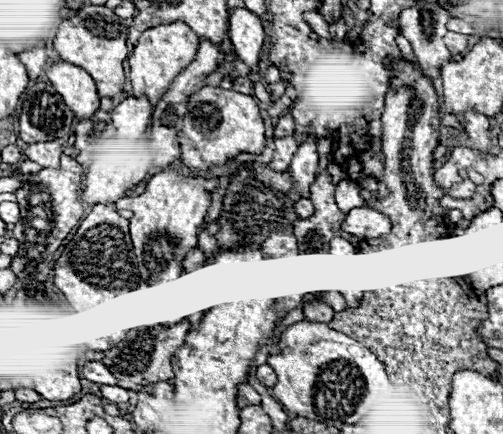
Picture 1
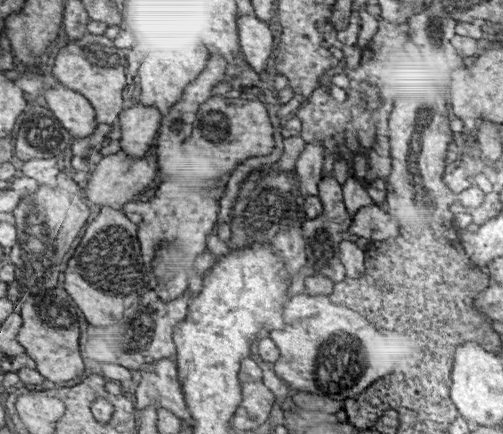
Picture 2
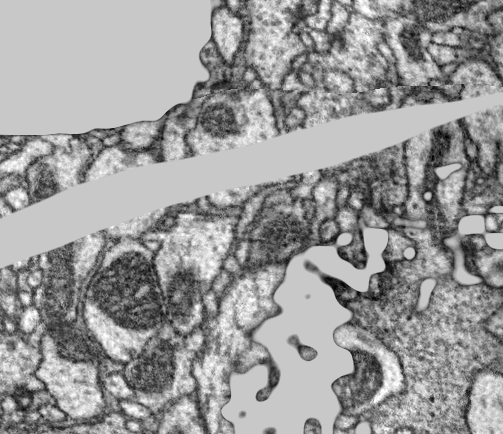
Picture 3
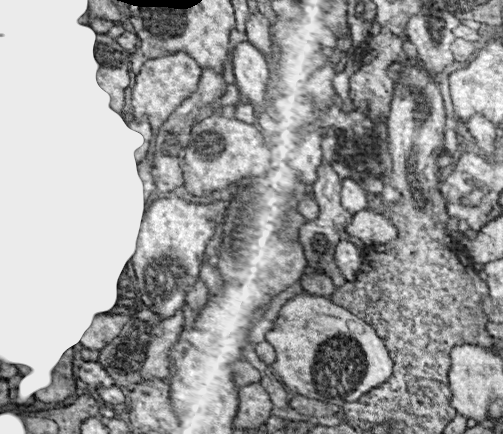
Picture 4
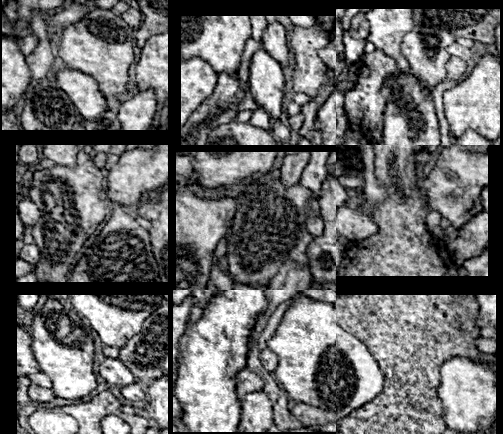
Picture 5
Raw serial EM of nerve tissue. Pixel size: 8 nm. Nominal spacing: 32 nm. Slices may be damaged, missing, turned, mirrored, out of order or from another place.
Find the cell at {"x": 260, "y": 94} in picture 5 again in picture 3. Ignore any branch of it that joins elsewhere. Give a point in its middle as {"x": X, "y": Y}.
{"x": 228, "y": 31}

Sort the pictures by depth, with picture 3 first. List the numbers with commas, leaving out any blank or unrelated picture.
3, 2, 1, 4, 5

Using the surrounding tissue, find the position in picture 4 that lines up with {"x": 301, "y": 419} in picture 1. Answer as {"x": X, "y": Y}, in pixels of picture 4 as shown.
{"x": 301, "y": 397}

